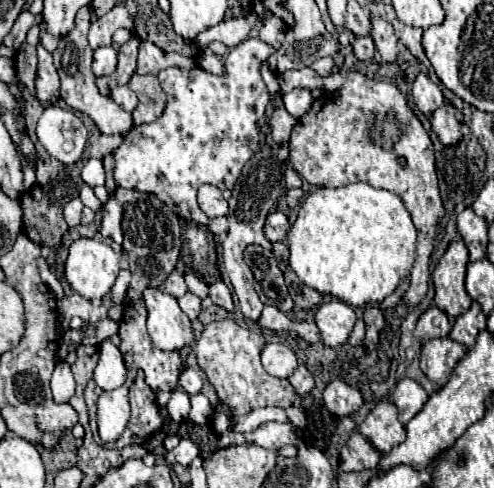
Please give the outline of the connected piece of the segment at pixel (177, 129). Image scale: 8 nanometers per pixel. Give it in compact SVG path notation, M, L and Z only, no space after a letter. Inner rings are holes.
M247 38L241 44L230 49L225 60L225 74L213 76L201 68L195 68L191 72L185 72L181 68L167 68L159 72L161 88L167 94L167 106L163 114L143 126L133 126L125 138L123 144L115 150L115 182L121 188L133 188L139 192L155 194L161 202L167 204L171 212L175 212L181 218L189 218L197 224L209 224L209 218L205 212L201 212L197 204L197 188L203 184L213 184L219 190L231 190L241 176L241 170L247 160L257 154L259 148L259 130L257 120L261 114L265 114L265 106L269 102L267 86L261 78L259 66L265 58L269 58L273 48L259 38Z

